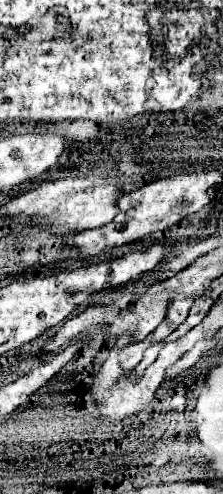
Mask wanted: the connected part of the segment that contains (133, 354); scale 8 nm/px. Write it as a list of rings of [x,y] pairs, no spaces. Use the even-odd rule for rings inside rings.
[[[148,336],[146,342],[130,344],[128,348],[122,350],[122,354],[120,354],[120,362],[122,362],[122,368],[124,368],[124,370],[134,370],[134,368],[138,366],[138,362],[142,360],[144,350],[150,346],[150,338],[152,338],[152,336]]]

